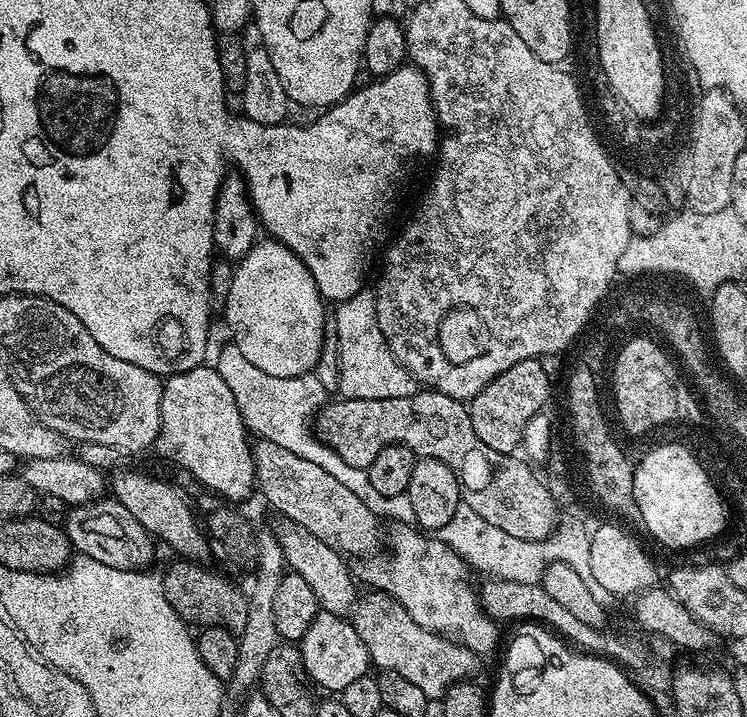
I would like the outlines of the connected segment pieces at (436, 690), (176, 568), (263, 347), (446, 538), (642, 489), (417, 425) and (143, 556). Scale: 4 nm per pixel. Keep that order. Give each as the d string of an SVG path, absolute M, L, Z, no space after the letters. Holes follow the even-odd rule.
M372 590L368 604L362 604L351 613L353 616L350 616L350 620L355 632L368 647L368 659L375 667L377 664L384 668L380 670L385 673L397 672L406 678L406 682L422 689L429 698L443 697L452 684L467 681L473 675L471 672L477 654L473 649L465 648L435 631L424 629L418 622L414 622L403 605L391 595Z
M180 558L168 568L168 573L163 573L162 583L164 586L164 596L174 606L174 610L182 617L184 623L189 626L195 626L197 629L206 628L225 628L228 632L239 634L246 626L246 614L248 613L248 596L245 589L239 583L227 580L220 572L215 572L209 565L204 562L197 562L187 558Z
M271 238L257 239L252 249L244 257L239 259L235 268L236 273L232 276L232 284L236 287L236 309L232 312L233 338L231 338L235 346L246 356L247 361L252 362L254 366L258 366L259 370L264 370L266 374L272 374L277 378L304 377L308 373L315 373L317 371L316 363L319 362L320 355L324 352L324 307L326 307L326 304L322 299L320 285L317 284L315 278L312 276L312 271L304 265L302 258L298 258L298 254L294 254L294 250L287 248L279 240L273 240Z
M461 502L456 505L451 522L444 524L438 530L438 538L463 558L471 569L483 570L483 575L493 576L499 580L522 582L523 584L537 584L543 579L548 564L540 562L540 558L544 558L544 554L546 556L552 554L552 546L548 546L547 540L511 537L498 526L486 522L468 502ZM536 564L544 566L538 568ZM534 568L538 568L538 570L534 570Z
M648 448L643 456L632 474L632 496L635 511L644 519L649 534L668 548L703 545L702 537L720 528L721 509L693 457L681 448L663 448L660 452Z
M416 390L410 396L381 400L336 398L317 413L314 432L353 468L369 468L388 444L405 444L416 456L432 452L432 460L441 460L450 466L461 489L468 494L486 494L496 474L504 472L509 455L487 448L478 434L474 434L469 409L461 401L435 390Z
M104 498L91 504L78 504L67 509L68 517L62 520L62 527L79 555L89 556L102 566L114 566L118 570L144 570L156 556L157 541L115 498Z

